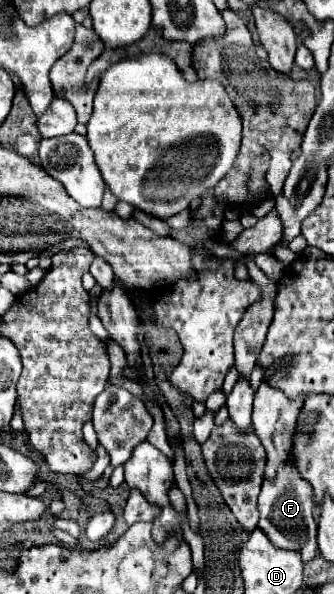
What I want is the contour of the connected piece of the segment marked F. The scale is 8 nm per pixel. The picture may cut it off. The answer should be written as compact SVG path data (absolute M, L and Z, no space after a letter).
M262 380L260 390L254 398L254 412L252 412L252 426L256 436L260 438L268 462L264 470L264 482L258 496L258 512L260 522L258 528L270 538L270 542L278 548L296 550L302 556L302 562L310 562L318 554L316 544L316 506L312 502L312 490L306 480L298 476L296 466L290 462L292 458L292 434L296 428L296 420L304 398L288 400L276 388L270 388L266 380Z

